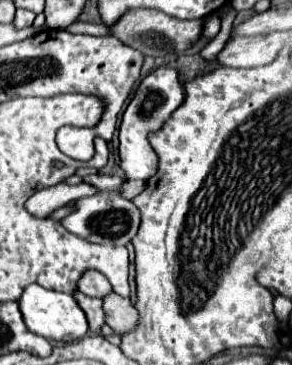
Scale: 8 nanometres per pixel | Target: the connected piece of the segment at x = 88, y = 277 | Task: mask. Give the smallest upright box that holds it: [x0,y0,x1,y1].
[77,269,111,297]

